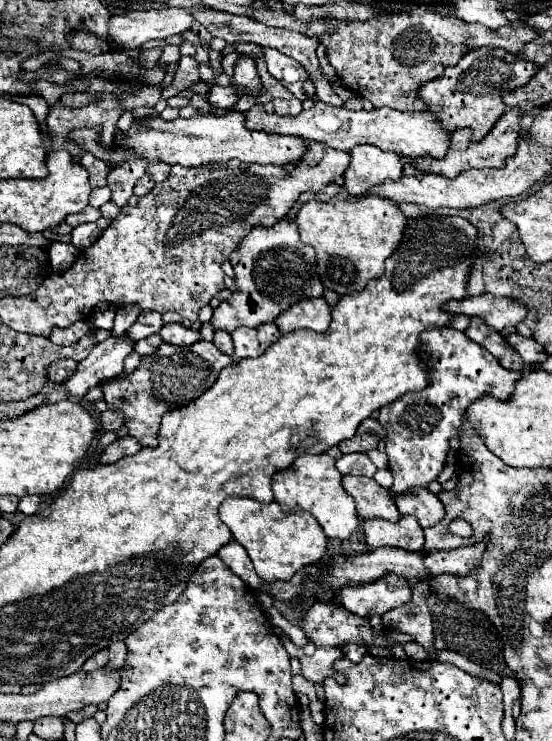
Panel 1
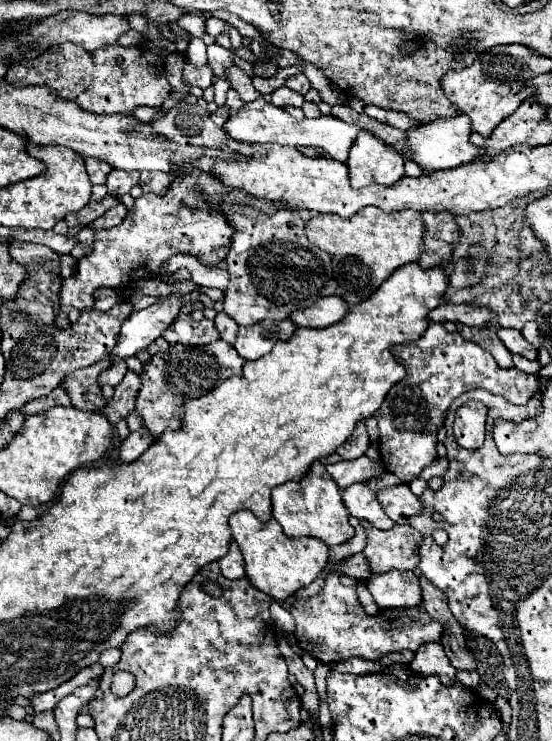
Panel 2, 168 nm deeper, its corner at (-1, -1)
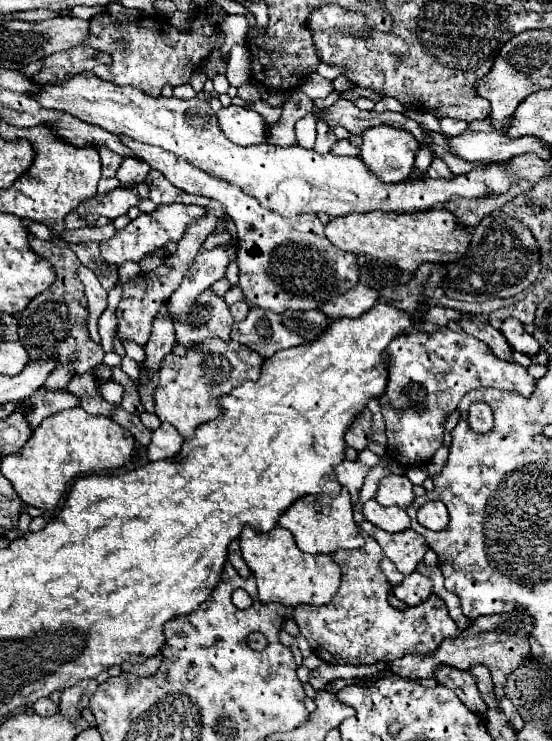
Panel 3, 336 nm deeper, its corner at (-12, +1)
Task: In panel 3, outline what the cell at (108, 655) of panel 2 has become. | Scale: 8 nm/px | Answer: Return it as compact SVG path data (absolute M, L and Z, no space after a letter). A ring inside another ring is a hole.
M158 652L152 660L144 660L144 664L136 664L136 666L122 664L122 670L124 672L132 672L136 676L152 676L160 668L160 662L162 662L162 654Z

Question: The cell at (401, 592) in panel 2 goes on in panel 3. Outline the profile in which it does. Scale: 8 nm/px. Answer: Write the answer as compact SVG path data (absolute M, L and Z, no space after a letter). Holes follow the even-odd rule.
M412 572L404 578L400 586L392 588L392 594L406 606L418 606L432 594L432 580L418 572Z

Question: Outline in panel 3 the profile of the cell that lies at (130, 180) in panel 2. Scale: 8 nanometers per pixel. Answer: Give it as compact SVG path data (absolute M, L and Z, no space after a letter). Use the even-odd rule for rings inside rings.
M124 158L124 162L118 168L116 178L120 180L122 186L130 188L130 186L138 186L140 182L146 180L150 168L148 164L144 164L142 160L134 160L134 158Z

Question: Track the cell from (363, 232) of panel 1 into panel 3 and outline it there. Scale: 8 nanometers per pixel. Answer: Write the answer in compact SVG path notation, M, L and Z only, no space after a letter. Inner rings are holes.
M432 208L414 214L374 210L368 214L348 214L326 224L326 238L342 250L354 252L360 264L360 282L376 290L406 284L420 264L452 264L464 256L470 244L470 230L446 208Z

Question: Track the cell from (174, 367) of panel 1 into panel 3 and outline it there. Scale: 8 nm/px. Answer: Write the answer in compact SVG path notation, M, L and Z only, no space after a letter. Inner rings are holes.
M216 338L196 348L190 348L184 358L168 354L160 368L160 386L154 392L154 412L160 418L160 422L172 424L184 440L190 440L200 424L214 420L222 414L218 398L226 396L234 386L246 380L258 380L260 368L262 358L256 352L242 344L222 342Z

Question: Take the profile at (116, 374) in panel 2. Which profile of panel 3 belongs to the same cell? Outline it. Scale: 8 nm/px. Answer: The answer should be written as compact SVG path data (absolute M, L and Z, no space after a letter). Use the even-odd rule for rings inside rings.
M116 368L116 370L114 370L114 380L116 380L116 382L120 382L125 389L124 400L121 402L123 408L135 415L139 415L144 412L145 409L141 403L140 395L136 386L132 384L132 380L130 380L130 378L120 370L120 368Z

